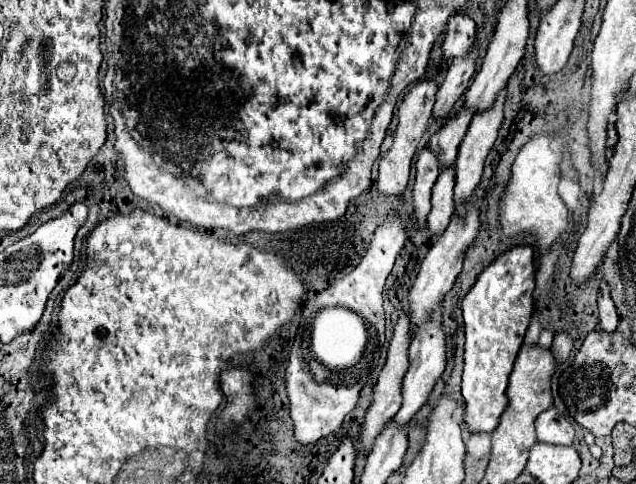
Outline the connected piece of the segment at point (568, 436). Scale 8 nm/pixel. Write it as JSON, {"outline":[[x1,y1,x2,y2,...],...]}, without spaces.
{"outline":[[548,408,536,418,536,436,538,442,570,446,574,440,574,428,556,408]]}

